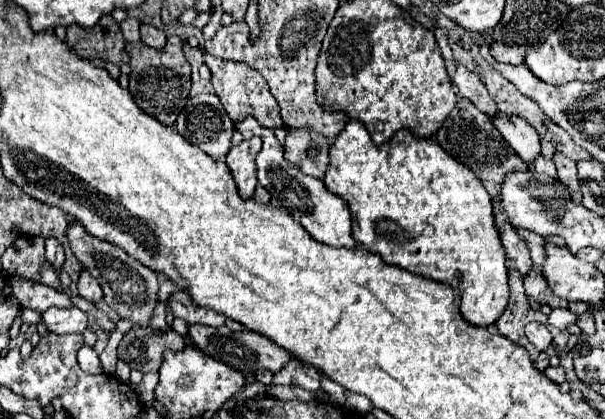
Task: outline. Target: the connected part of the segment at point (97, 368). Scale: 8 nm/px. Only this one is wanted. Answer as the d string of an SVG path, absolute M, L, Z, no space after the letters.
M83 345L79 349L79 365L85 373L103 373L103 367L101 367L101 361L99 361L99 355L95 353L93 347L87 347Z

